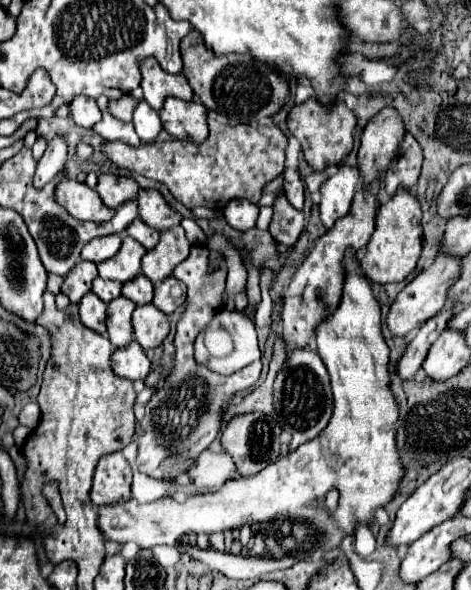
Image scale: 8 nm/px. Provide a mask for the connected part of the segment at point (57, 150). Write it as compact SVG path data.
M55 137L47 145L43 157L37 163L37 171L33 175L33 187L43 189L47 183L51 183L63 171L65 159L67 159L67 143L65 139Z

